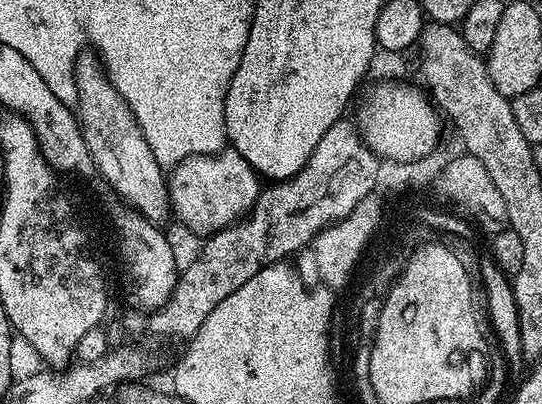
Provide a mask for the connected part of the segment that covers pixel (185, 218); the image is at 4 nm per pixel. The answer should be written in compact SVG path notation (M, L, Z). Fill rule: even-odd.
M231 149L185 159L171 168L167 184L171 210L180 214L181 221L199 237L215 235L223 227L231 227L243 219L252 210L262 190L261 176ZM208 211L220 211L220 219L216 219L216 215L208 215Z

